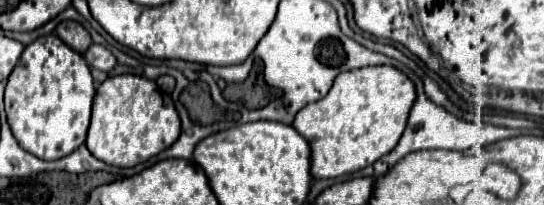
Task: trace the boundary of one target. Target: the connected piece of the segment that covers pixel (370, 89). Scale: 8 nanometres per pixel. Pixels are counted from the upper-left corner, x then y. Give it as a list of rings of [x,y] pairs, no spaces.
[[[390,65],[340,73],[328,95],[300,109],[292,123],[310,145],[312,179],[332,179],[354,173],[390,153],[404,133],[414,99],[416,91],[412,81]]]

